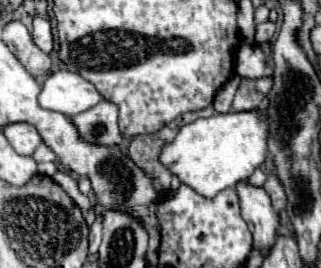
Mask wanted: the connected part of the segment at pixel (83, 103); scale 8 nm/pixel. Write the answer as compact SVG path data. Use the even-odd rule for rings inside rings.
M57 70L43 82L39 104L47 110L61 112L65 116L75 116L79 112L97 106L103 100L99 90L91 86L85 78L69 70Z

